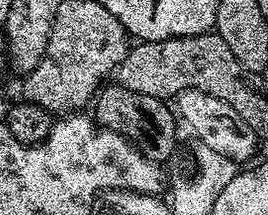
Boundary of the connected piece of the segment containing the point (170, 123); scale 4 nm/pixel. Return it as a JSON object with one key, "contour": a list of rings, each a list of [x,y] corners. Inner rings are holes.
{"contour":[[[107,84],[93,99],[93,117],[104,129],[123,134],[149,160],[163,164],[175,150],[175,137],[179,134],[180,123],[177,114],[164,99],[157,96],[141,96],[118,84]]]}

